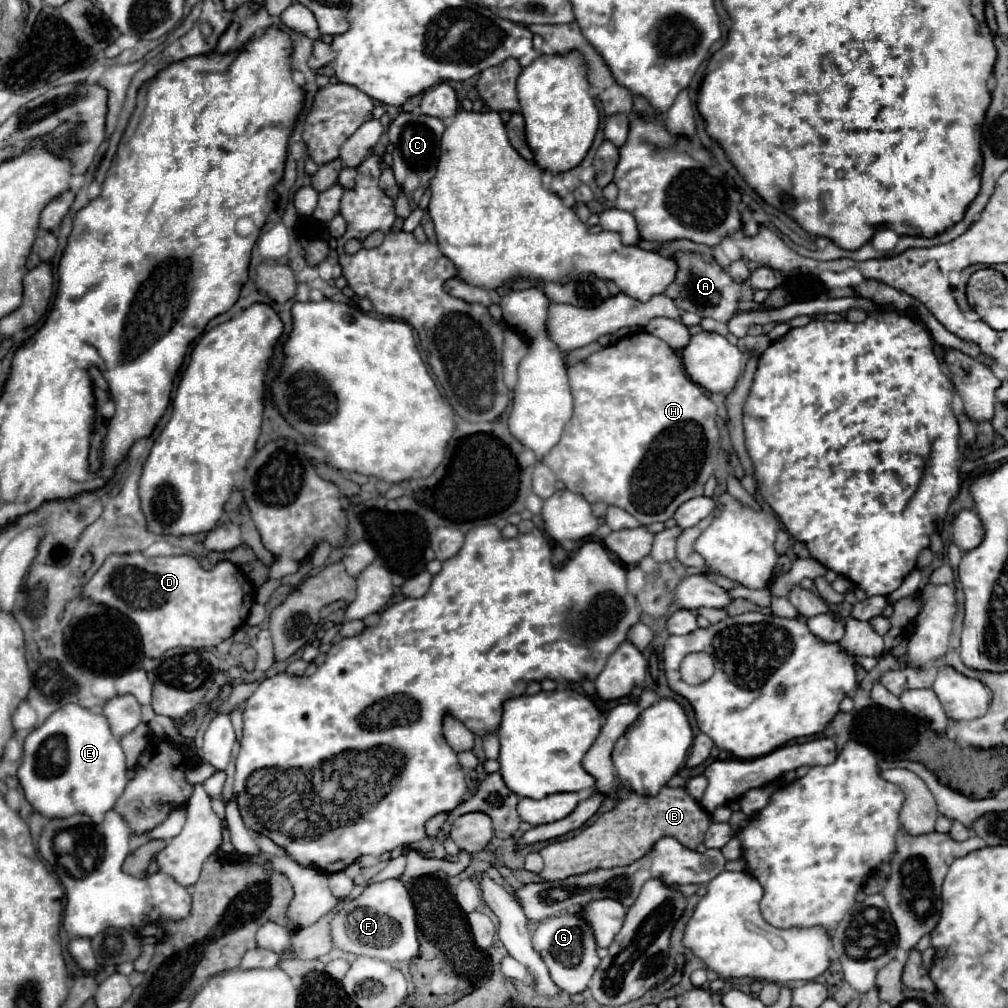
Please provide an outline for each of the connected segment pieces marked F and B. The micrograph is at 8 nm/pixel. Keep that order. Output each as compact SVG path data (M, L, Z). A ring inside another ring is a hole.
M388 879L370 885L358 899L350 901L332 917L330 933L334 947L344 953L374 957L382 961L410 961L418 955L416 911L400 879Z
M664 787L654 797L626 791L626 797L620 799L612 811L600 815L598 821L582 829L576 837L542 847L540 855L544 859L544 869L540 871L540 877L544 881L562 881L598 867L630 865L644 857L660 837L674 837L682 845L696 849L704 841L704 833L710 823L710 813L700 807L700 803L692 799L684 787Z

